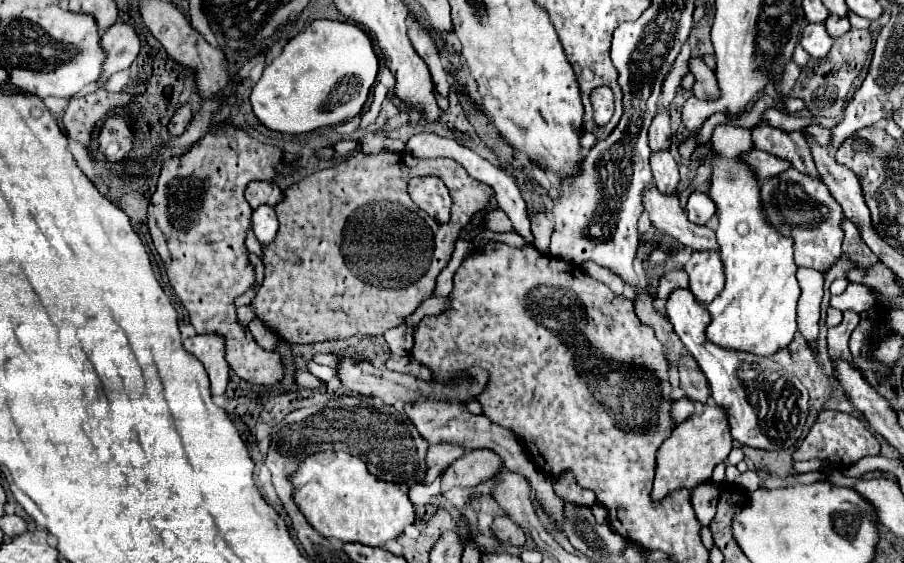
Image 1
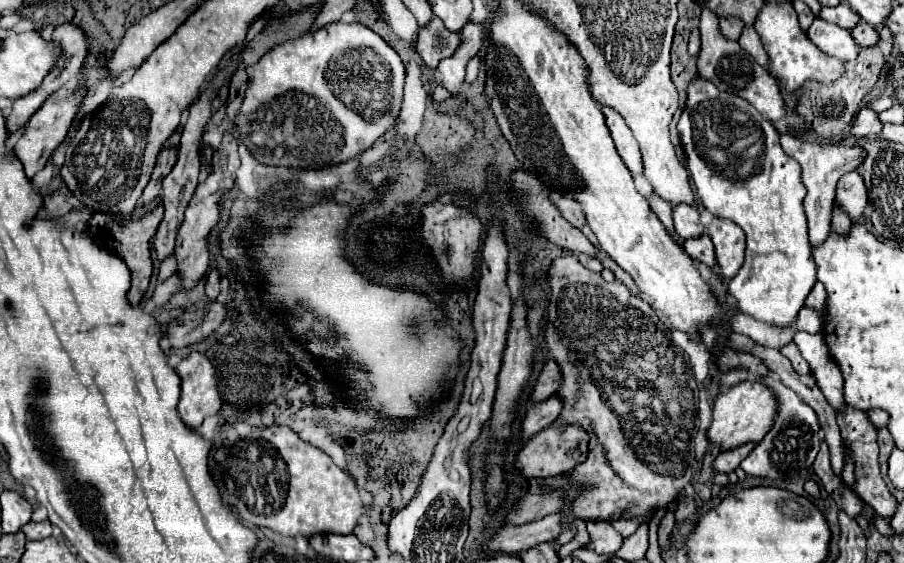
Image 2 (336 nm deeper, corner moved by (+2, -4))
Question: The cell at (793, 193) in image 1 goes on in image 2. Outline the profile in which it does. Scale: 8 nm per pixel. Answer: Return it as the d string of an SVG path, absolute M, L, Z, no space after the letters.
M856 171L846 173L838 181L834 207L842 209L852 221L858 221L866 209L866 203L868 203L868 195L866 195L866 187L864 187L862 177Z

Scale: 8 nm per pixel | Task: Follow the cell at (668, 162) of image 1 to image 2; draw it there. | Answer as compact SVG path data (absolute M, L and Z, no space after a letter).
M688 203L676 205L672 211L672 219L674 219L676 233L682 239L690 239L690 237L698 237L698 235L706 233L700 223L700 213L694 205L688 205Z

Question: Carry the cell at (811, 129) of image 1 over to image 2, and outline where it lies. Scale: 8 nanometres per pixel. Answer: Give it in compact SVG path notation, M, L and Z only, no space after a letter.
M860 109L854 123L850 125L852 135L868 135L876 137L878 131L882 131L882 123L878 121L878 115L870 109Z

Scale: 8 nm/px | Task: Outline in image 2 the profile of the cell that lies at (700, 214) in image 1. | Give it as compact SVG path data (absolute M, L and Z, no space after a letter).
M702 235L702 239L688 239L684 243L684 249L690 257L696 257L698 261L706 263L706 265L714 265L714 247L708 235Z

